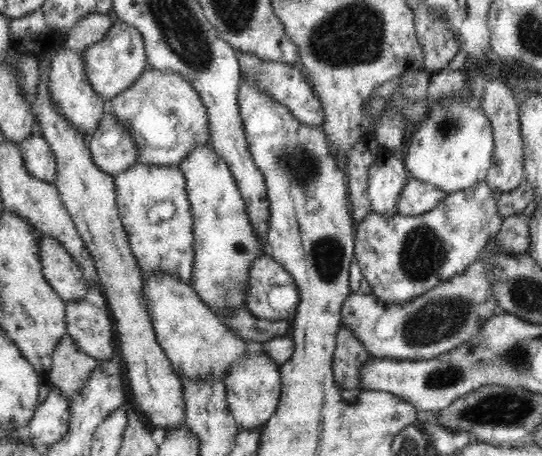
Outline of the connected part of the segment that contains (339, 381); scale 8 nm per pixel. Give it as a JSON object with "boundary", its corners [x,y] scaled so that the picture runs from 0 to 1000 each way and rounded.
{"boundary":[[[633,713],[624,726],[620,746],[613,800],[618,844],[627,855],[662,851],[666,803],[690,781],[685,781],[651,728]]]}

